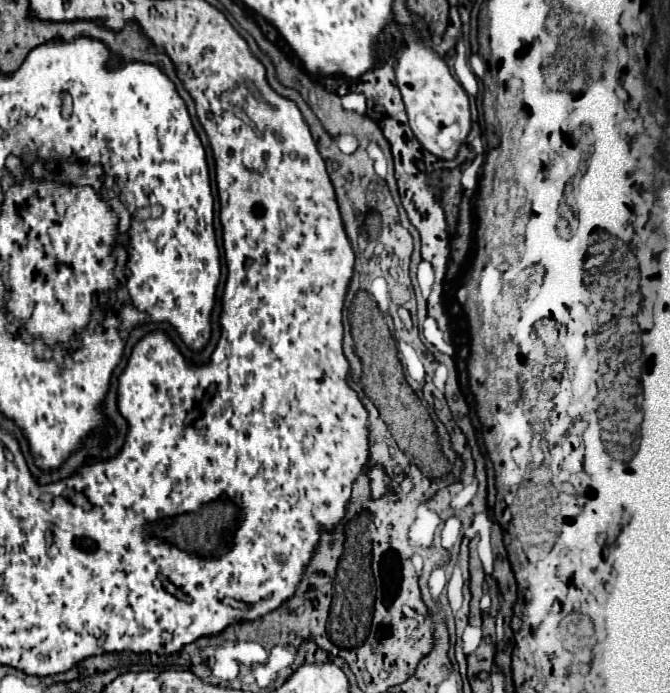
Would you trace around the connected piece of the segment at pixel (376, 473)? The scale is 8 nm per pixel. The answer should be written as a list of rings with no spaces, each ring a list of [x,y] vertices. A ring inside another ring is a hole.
[[[375,466],[369,470],[369,476],[371,476],[371,492],[373,492],[373,498],[379,498],[383,492],[389,490],[389,480],[387,480],[387,474],[383,472],[383,468]]]

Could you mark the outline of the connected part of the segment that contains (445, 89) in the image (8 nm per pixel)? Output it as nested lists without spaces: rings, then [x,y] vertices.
[[[403,26],[403,42],[397,54],[395,74],[397,74],[397,84],[399,84],[405,108],[407,108],[409,126],[415,138],[431,154],[445,160],[455,158],[459,146],[465,142],[471,130],[469,98],[465,90],[461,88],[461,84],[449,72],[445,60],[419,40],[413,26]]]

